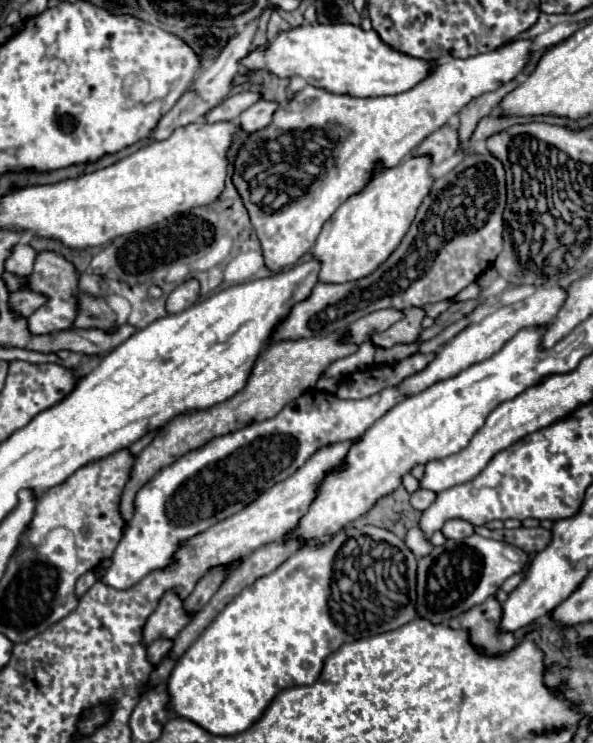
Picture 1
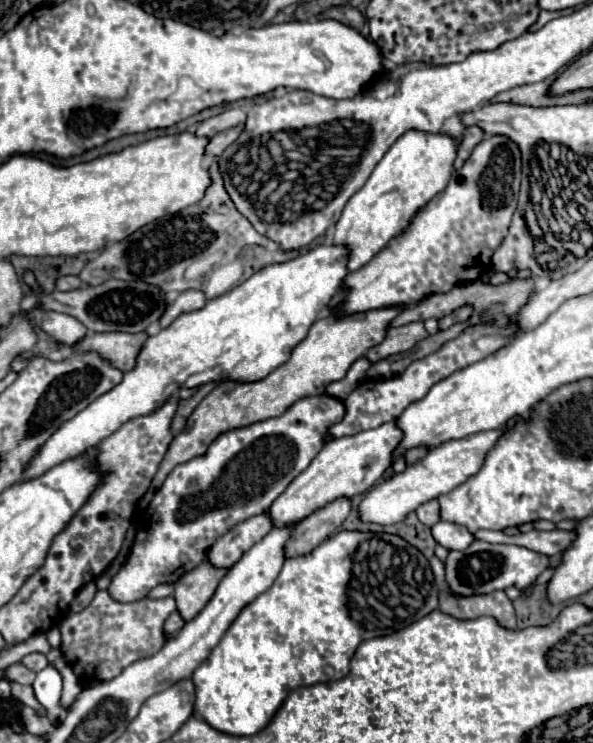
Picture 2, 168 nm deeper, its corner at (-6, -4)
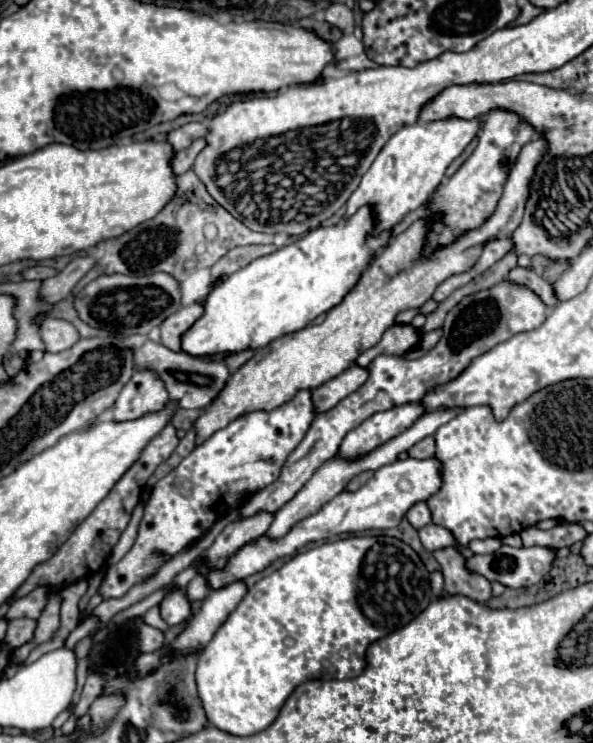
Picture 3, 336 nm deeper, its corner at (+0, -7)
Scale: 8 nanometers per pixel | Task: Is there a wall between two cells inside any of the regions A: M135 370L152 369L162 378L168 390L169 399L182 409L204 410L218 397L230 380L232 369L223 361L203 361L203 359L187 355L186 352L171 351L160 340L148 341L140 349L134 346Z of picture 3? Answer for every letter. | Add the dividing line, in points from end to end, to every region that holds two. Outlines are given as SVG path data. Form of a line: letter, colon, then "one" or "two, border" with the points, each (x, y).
A: one

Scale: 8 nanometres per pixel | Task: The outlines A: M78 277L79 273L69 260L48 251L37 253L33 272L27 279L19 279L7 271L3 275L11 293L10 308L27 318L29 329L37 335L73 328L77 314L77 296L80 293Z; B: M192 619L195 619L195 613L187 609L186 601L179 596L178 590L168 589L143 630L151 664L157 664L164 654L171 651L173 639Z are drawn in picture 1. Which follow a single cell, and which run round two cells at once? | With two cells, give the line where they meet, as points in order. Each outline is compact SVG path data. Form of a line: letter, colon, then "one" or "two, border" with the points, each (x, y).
A: two, border (11, 293), (27, 283), (47, 297), (46, 302), (28, 318)
B: two, border (172, 639), (169, 636), (157, 636), (147, 645)

